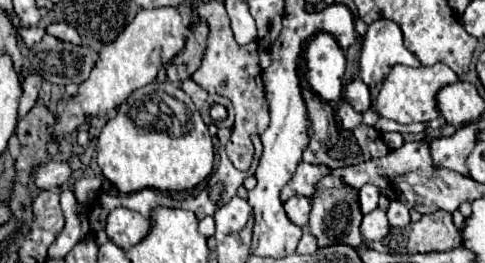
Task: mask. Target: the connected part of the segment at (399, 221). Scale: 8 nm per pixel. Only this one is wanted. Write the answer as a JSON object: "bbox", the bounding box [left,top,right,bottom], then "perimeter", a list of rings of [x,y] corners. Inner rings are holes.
{"bbox":[387,201,409,227],"perimeter":[[[391,201],[387,209],[387,219],[391,227],[407,227],[409,225],[409,209],[401,201]]]}

